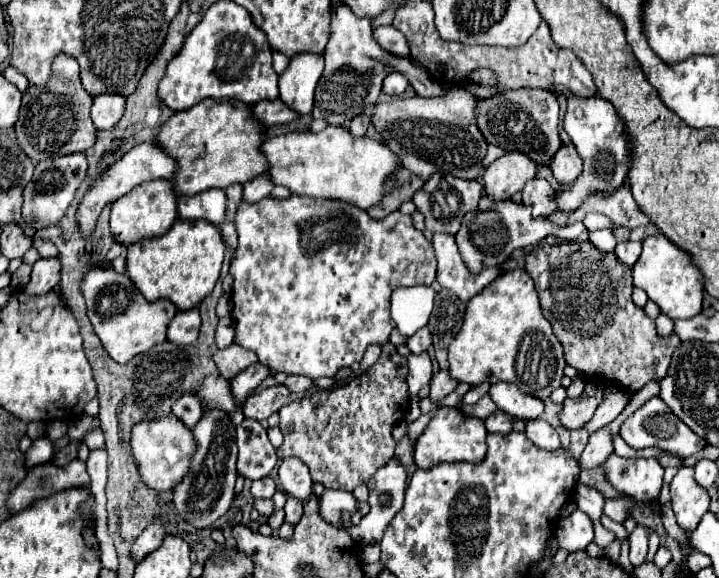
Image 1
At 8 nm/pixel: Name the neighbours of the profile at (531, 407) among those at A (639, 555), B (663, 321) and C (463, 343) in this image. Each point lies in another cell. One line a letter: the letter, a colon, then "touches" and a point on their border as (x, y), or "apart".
A: apart
B: apart
C: touches (520, 389)

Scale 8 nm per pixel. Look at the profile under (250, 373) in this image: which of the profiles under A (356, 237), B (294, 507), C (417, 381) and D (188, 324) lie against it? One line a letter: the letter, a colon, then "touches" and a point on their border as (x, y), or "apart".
A: touches (265, 365)
B: apart
C: apart
D: apart

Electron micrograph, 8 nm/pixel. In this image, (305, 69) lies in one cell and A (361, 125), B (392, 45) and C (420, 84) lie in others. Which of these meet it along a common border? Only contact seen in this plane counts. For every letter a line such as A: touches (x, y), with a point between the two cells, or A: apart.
A: apart
B: apart
C: touches (317, 82)

